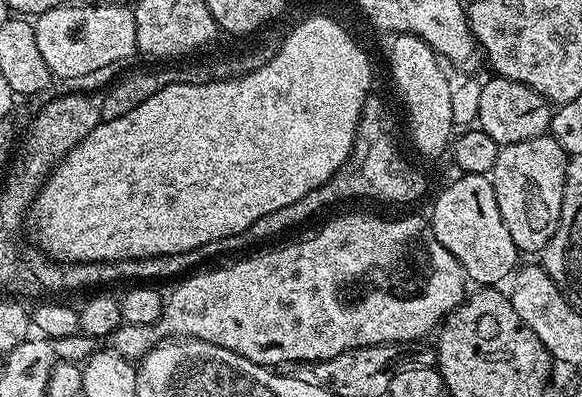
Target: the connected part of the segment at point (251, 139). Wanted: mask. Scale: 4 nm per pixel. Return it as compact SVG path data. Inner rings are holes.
M309 16L302 24L297 24L290 30L289 36L286 35L282 42L282 48L278 50L275 58L271 58L265 66L257 68L254 72L249 72L246 76L231 77L229 80L211 81L201 85L173 84L160 88L157 93L151 94L145 102L139 106L123 114L121 118L115 118L114 121L103 122L99 126L95 126L95 130L91 130L91 134L87 134L87 138L83 138L83 142L79 142L79 146L75 146L57 163L56 168L49 173L44 184L41 185L41 191L33 200L31 216L33 215L33 232L37 235L37 244L46 252L44 255L50 261L68 262L70 264L86 264L87 262L115 262L116 260L146 260L152 256L170 256L171 254L183 254L195 250L199 246L203 246L207 242L215 242L223 238L231 238L238 236L241 232L248 232L253 223L263 217L265 214L271 214L273 211L282 210L285 206L293 202L299 202L307 193L315 191L316 188L324 186L330 179L349 161L349 156L353 152L353 143L357 137L357 123L361 117L361 111L365 105L365 99L371 95L371 87L373 84L373 64L369 61L369 56L353 41L353 36L340 24L337 20L332 20L329 16Z

